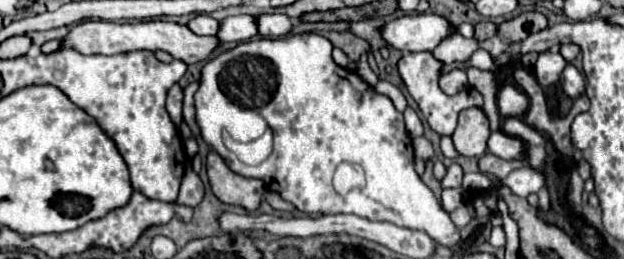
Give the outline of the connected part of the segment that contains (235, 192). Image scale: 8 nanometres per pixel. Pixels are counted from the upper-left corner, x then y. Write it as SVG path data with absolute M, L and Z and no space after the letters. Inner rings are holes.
M209 151L207 155L207 177L211 191L219 201L225 201L227 205L239 205L247 211L259 209L265 185L259 179L247 179L233 173L215 151Z

